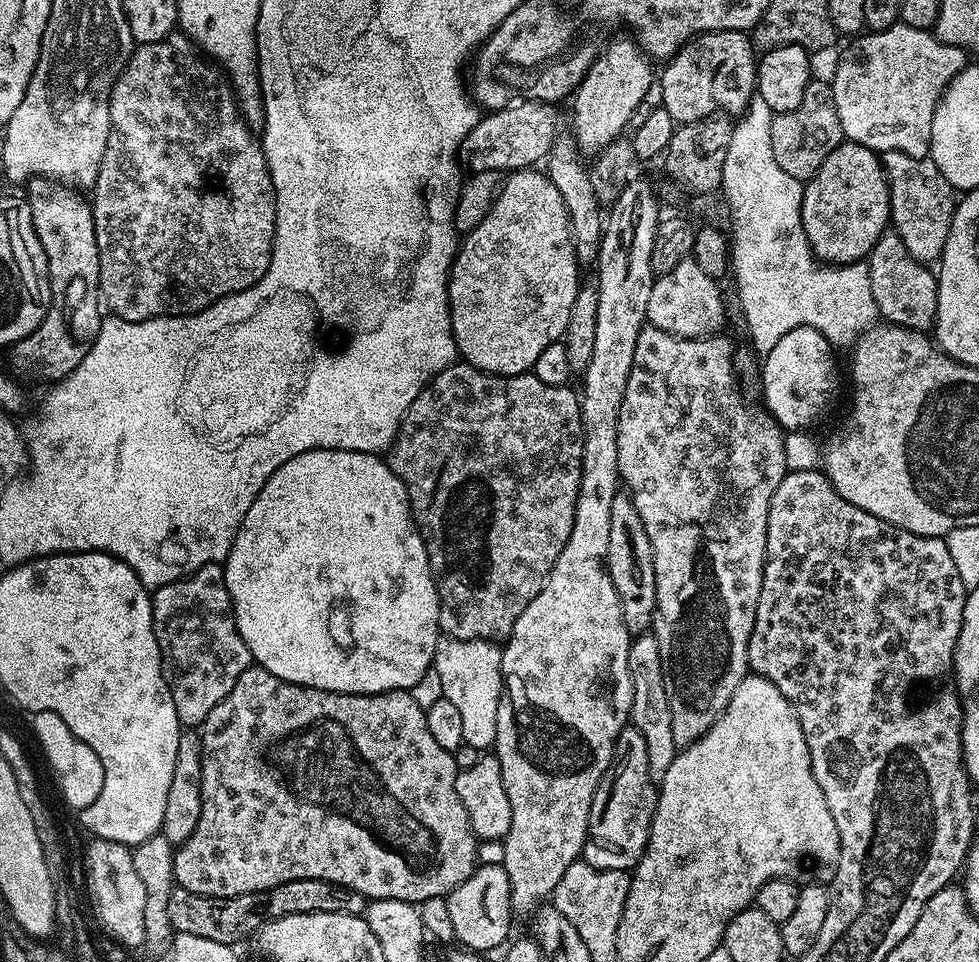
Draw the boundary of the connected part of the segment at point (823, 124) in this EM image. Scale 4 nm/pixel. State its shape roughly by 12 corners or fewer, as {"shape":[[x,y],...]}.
{"shape":[[832,85],[772,117],[774,159],[807,182],[845,140]]}

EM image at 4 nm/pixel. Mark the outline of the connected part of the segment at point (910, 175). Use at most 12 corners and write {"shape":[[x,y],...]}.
{"shape":[[885,152],[891,227],[935,265],[957,193],[930,158]]}

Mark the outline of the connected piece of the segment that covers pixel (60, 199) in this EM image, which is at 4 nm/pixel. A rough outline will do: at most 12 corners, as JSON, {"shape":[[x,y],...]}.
{"shape":[[35,181],[48,263],[44,320],[14,345],[51,381],[76,369],[102,319],[87,199]]}

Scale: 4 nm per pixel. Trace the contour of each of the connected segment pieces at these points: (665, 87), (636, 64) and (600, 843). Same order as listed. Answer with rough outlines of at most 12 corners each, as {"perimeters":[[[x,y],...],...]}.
{"perimeters":[[[701,32],[658,72],[677,125],[732,118],[757,95],[743,32]],[[613,39],[574,93],[585,157],[621,139],[653,91],[635,39]],[[626,726],[590,806],[582,859],[628,872],[648,845],[658,784]]]}

